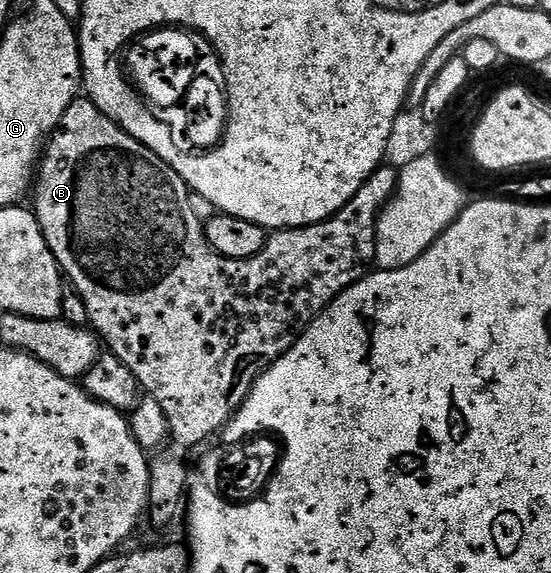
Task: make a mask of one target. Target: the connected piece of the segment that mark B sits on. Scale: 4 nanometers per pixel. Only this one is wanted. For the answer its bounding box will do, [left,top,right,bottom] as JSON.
[34,99,400,453]

